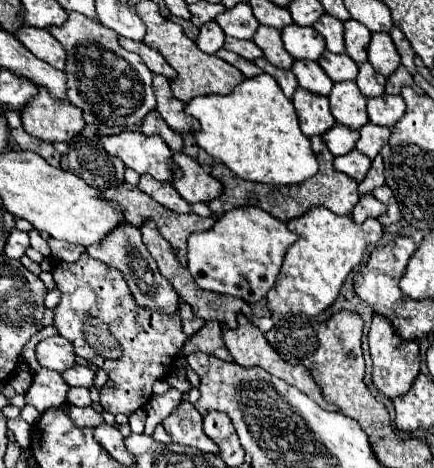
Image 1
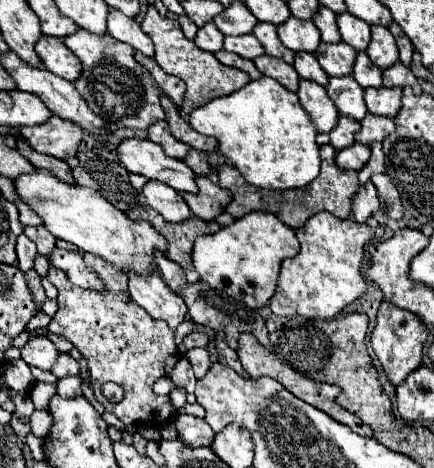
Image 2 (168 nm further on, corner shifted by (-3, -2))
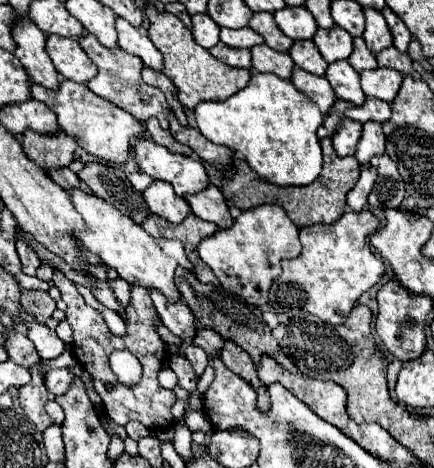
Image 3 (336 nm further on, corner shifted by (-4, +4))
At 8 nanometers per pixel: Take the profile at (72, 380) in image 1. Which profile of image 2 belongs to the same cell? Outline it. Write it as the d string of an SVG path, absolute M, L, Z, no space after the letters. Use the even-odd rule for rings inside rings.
M59 354L59 358L55 360L55 366L51 368L51 372L57 378L63 378L63 376L79 376L79 364L69 354Z

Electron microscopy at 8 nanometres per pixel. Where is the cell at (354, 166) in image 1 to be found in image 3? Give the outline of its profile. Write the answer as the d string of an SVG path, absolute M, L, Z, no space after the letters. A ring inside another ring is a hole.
M346 118L344 128L340 128L340 132L336 132L336 136L332 136L334 150L340 156L354 156L360 138L362 138L362 124Z

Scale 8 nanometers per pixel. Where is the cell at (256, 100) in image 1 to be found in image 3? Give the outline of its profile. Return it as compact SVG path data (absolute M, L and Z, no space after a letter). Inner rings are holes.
M258 72L250 78L250 84L244 90L222 102L200 102L194 114L202 136L214 144L224 144L242 152L250 168L272 184L306 186L320 176L322 150L320 140L316 138L316 130L324 116L288 80Z

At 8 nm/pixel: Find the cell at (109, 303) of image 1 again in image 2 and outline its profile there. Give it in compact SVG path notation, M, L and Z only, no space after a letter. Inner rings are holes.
M85 254L83 260L101 276L105 292L75 290L67 280L65 272L51 266L47 280L59 290L59 310L51 318L49 332L61 334L67 340L71 340L79 354L87 360L89 378L97 394L97 402L101 402L107 412L115 414L123 424L163 426L173 418L175 408L171 404L171 398L157 396L153 392L153 384L161 376L171 374L173 366L177 364L175 332L167 326L167 322L151 318L139 304L131 300L127 290L129 278L123 272L117 272L111 264L93 254ZM109 380L119 384L125 392L123 400L117 404L101 396L99 386Z

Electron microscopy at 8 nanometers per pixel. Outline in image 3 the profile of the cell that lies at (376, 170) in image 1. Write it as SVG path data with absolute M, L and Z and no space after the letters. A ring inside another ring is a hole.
M364 124L362 138L356 148L356 158L360 164L368 164L372 156L382 156L384 154L384 134L380 124Z

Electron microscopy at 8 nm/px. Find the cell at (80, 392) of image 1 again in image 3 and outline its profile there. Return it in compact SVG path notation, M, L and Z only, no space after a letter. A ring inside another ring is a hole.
M60 368L60 370L52 370L48 376L46 376L46 388L50 390L50 392L54 392L56 396L58 394L64 394L64 392L68 392L68 388L72 386L72 382L74 382L74 374L68 370L68 368Z

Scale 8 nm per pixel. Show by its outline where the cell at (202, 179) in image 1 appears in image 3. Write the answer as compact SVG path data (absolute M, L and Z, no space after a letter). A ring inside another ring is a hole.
M210 184L206 190L202 190L198 194L190 194L186 198L186 202L190 204L192 212L198 218L216 224L218 228L232 226L232 216L230 216L230 210L226 206L226 200L214 184Z

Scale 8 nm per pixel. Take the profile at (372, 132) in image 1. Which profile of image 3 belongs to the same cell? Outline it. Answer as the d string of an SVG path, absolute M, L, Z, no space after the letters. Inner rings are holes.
M366 98L364 106L360 108L350 108L348 110L348 118L350 120L356 120L356 122L378 122L378 124L384 124L386 120L390 120L392 112L390 112L390 104L388 102L382 102L382 100L372 100L372 98Z

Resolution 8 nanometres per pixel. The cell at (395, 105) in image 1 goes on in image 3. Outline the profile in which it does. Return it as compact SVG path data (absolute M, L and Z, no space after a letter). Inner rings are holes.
M376 68L372 72L362 72L360 78L362 78L362 90L368 98L392 102L400 90L404 76L400 76L400 72L392 68Z

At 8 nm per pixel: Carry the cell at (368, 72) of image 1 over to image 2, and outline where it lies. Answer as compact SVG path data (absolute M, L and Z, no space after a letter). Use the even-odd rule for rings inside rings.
M359 52L357 54L357 60L355 60L355 66L353 66L353 78L357 80L357 84L361 88L381 88L381 70L371 64L371 60L367 58L365 52Z

